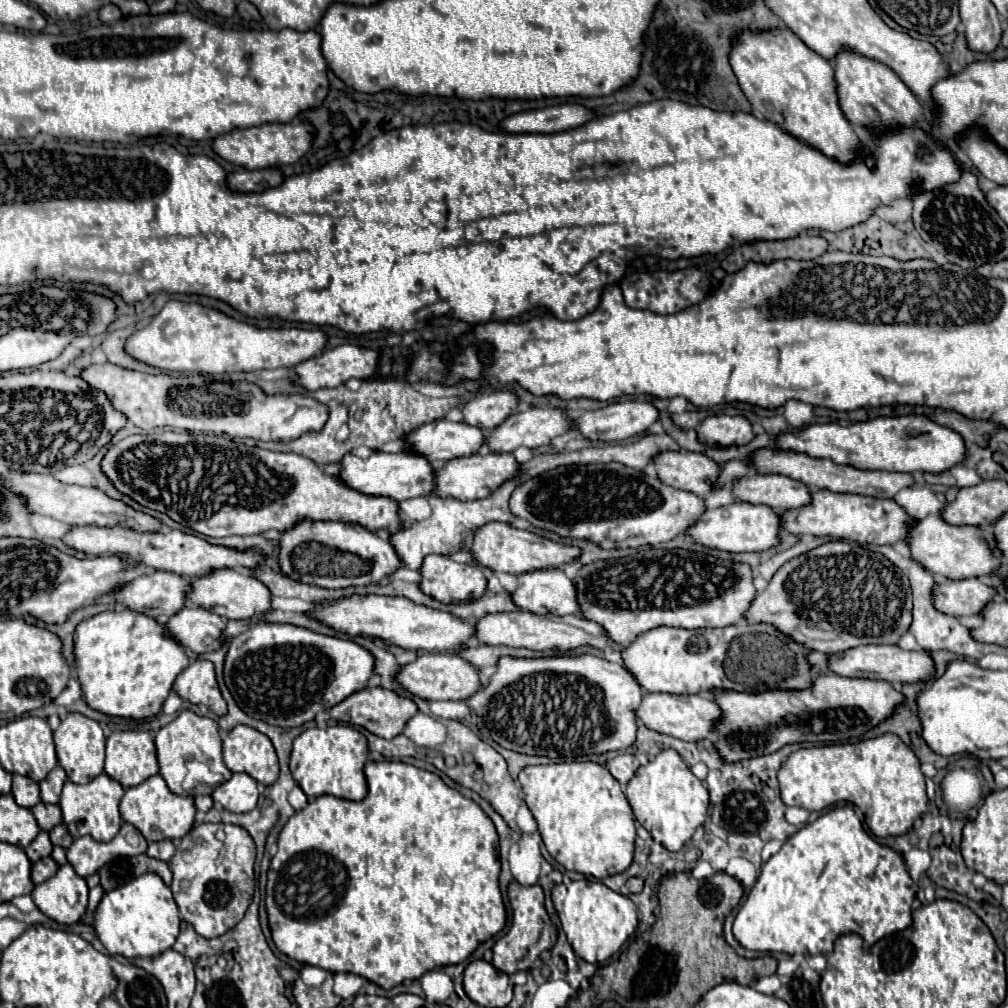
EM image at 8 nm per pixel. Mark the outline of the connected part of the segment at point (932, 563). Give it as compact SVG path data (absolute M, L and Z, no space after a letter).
M928 515L926 519L920 519L918 525L912 527L908 545L912 555L926 569L930 569L934 575L944 575L954 581L982 577L992 573L992 569L1000 567L1000 553L996 549L996 537L992 537L990 527L970 527L970 525L956 527L936 515Z

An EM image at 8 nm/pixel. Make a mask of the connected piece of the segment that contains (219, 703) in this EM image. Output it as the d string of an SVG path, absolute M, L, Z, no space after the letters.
M196 659L192 661L178 677L174 683L174 691L196 705L206 705L208 709L212 709L216 715L226 715L228 707L226 701L220 693L218 681L216 681L216 673L214 673L214 665L210 661L204 659Z

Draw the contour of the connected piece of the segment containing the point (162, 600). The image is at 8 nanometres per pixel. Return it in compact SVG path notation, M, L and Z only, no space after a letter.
M154 571L128 581L114 593L116 601L122 601L128 609L156 617L160 624L176 615L186 605L186 593L190 591L190 579L170 571Z

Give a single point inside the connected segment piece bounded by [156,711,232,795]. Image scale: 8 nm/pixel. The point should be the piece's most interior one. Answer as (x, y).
(189, 733)

